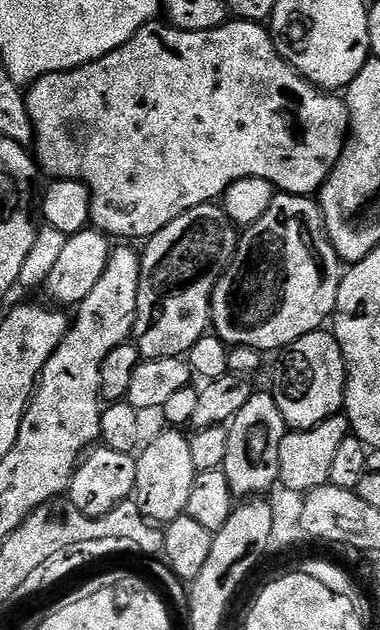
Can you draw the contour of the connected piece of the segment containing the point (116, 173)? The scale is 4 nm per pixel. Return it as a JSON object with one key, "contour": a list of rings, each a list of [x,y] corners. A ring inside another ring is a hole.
{"contour":[[[242,19],[228,20],[226,25],[209,31],[185,31],[170,23],[152,23],[141,27],[129,43],[109,51],[92,65],[82,65],[64,73],[46,73],[26,90],[29,119],[35,128],[33,156],[38,168],[48,173],[48,178],[60,181],[80,181],[91,191],[91,225],[108,238],[143,237],[149,239],[161,231],[173,219],[193,207],[218,202],[234,183],[246,177],[272,181],[276,190],[292,193],[298,197],[318,194],[327,177],[333,171],[337,159],[343,154],[343,146],[349,136],[347,102],[342,96],[310,85],[277,51],[275,40],[260,22]]]}

